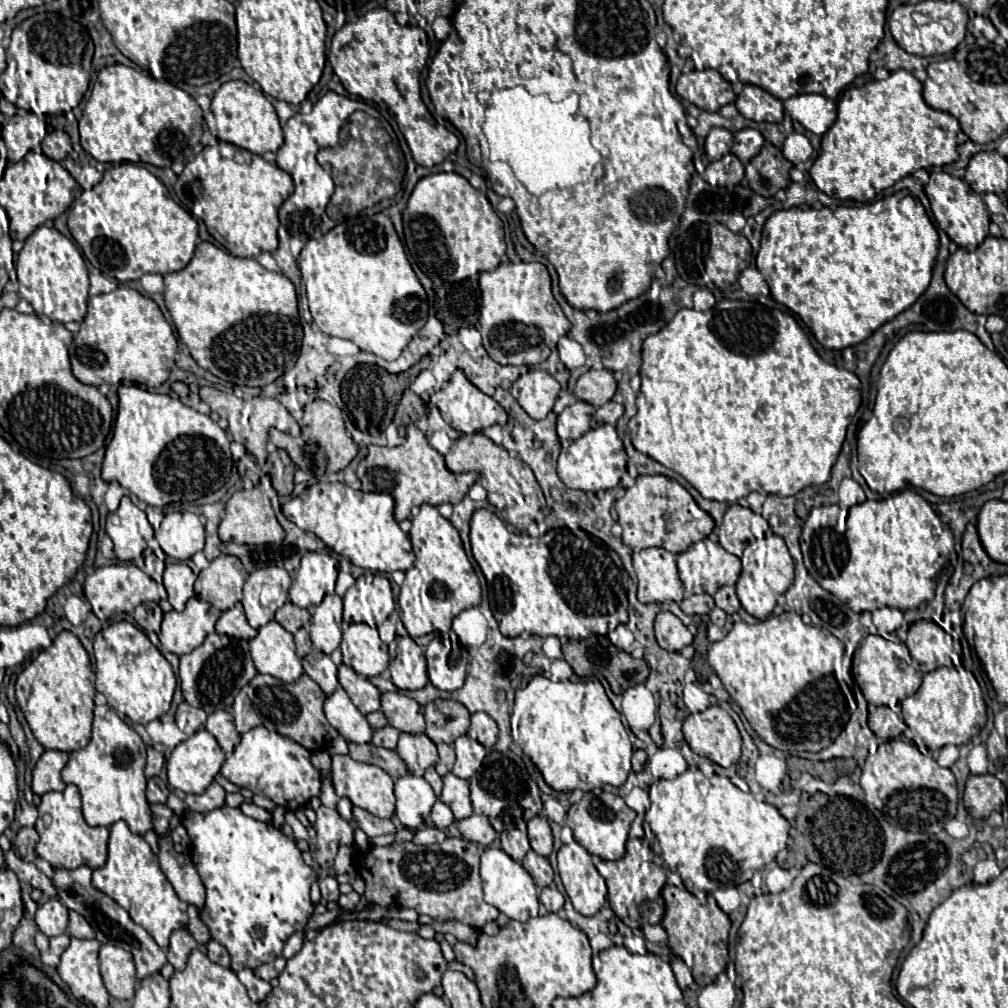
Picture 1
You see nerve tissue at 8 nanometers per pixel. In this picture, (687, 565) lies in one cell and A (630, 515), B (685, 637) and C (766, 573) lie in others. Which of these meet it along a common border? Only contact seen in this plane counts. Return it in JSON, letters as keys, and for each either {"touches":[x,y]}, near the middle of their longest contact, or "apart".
{"A":{"touches":[693,543]},"B":"apart","C":{"touches":[740,572]}}

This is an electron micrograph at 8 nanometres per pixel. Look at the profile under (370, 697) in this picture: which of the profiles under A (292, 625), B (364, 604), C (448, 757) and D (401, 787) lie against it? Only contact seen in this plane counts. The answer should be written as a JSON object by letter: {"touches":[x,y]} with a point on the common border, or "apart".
{"A":"apart","B":"apart","C":"apart","D":"apart"}

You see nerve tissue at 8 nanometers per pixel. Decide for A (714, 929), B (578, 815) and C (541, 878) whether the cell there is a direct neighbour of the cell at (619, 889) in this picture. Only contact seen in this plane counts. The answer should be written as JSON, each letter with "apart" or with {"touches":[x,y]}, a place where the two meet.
{"A":{"touches":[664,904]},"B":{"touches":[613,860]},"C":"apart"}

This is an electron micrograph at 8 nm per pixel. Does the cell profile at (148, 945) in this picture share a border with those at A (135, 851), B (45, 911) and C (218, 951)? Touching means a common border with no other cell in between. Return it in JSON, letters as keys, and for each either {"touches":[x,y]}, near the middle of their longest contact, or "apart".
{"A":{"touches":[127,912]},"B":{"touches":[62,903]},"C":"apart"}

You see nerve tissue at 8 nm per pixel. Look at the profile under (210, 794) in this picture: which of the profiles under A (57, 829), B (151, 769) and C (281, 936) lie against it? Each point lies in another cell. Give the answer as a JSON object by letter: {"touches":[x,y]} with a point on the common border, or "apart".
{"A":"apart","B":"apart","C":{"touches":[206,811]}}

